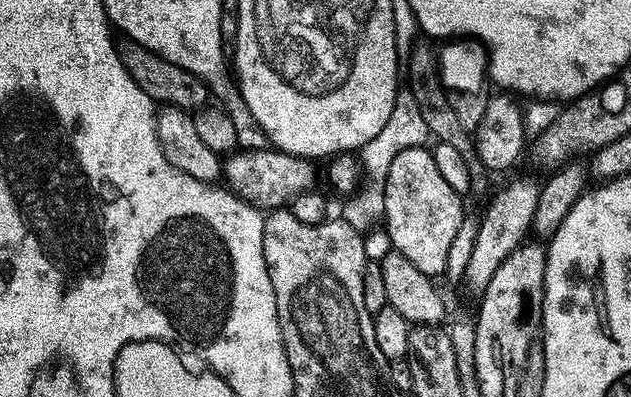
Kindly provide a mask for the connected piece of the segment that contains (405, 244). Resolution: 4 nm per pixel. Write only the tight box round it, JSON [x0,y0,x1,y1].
[380,146,464,276]

